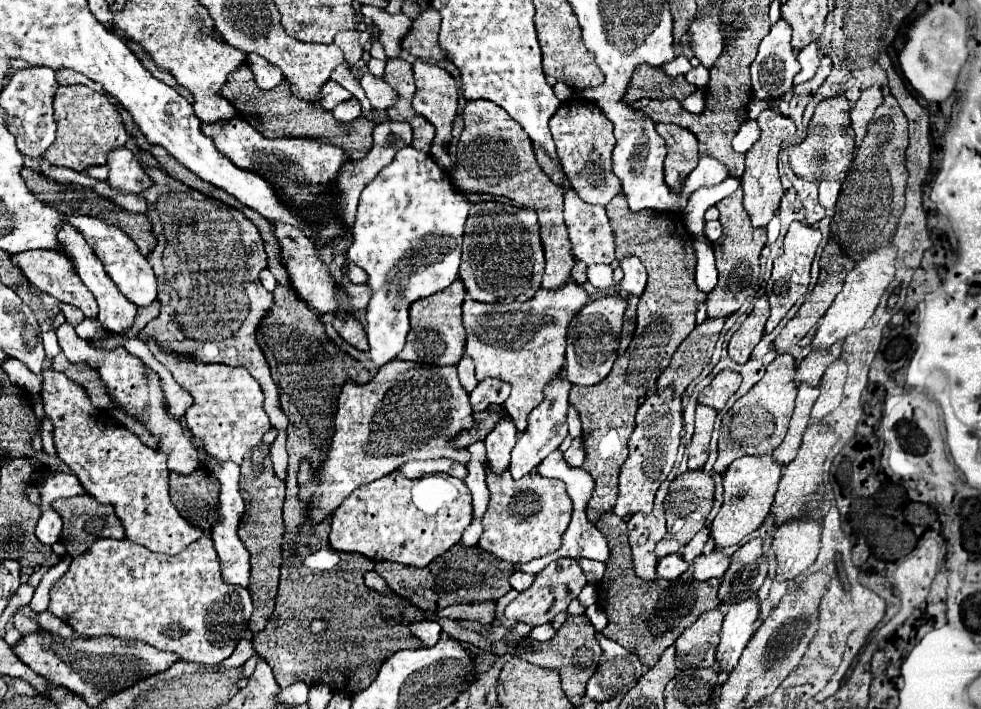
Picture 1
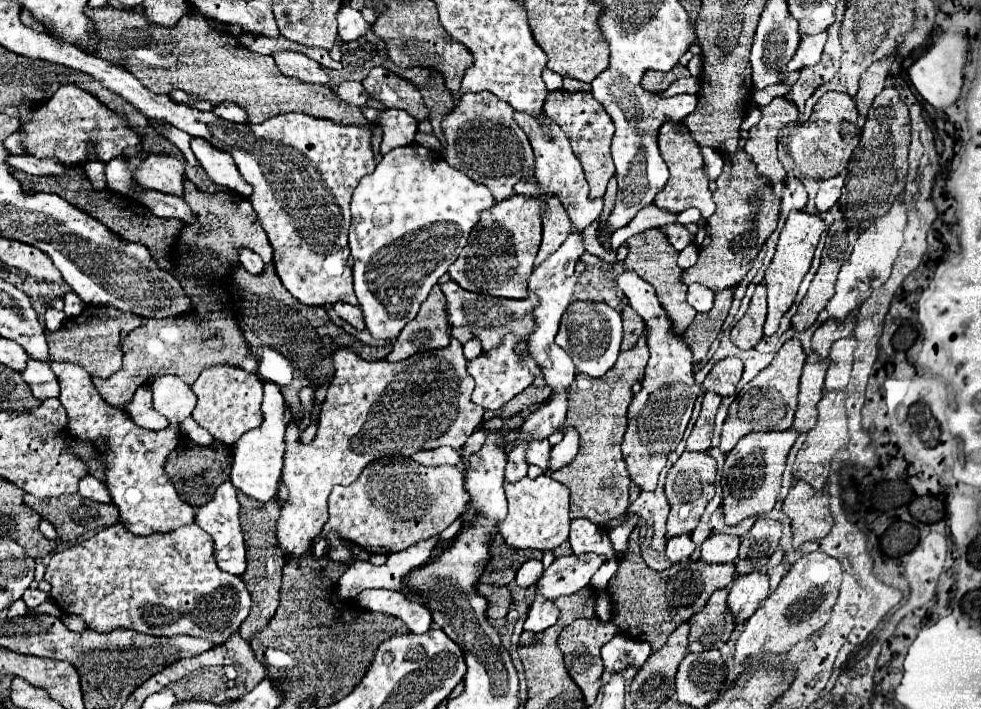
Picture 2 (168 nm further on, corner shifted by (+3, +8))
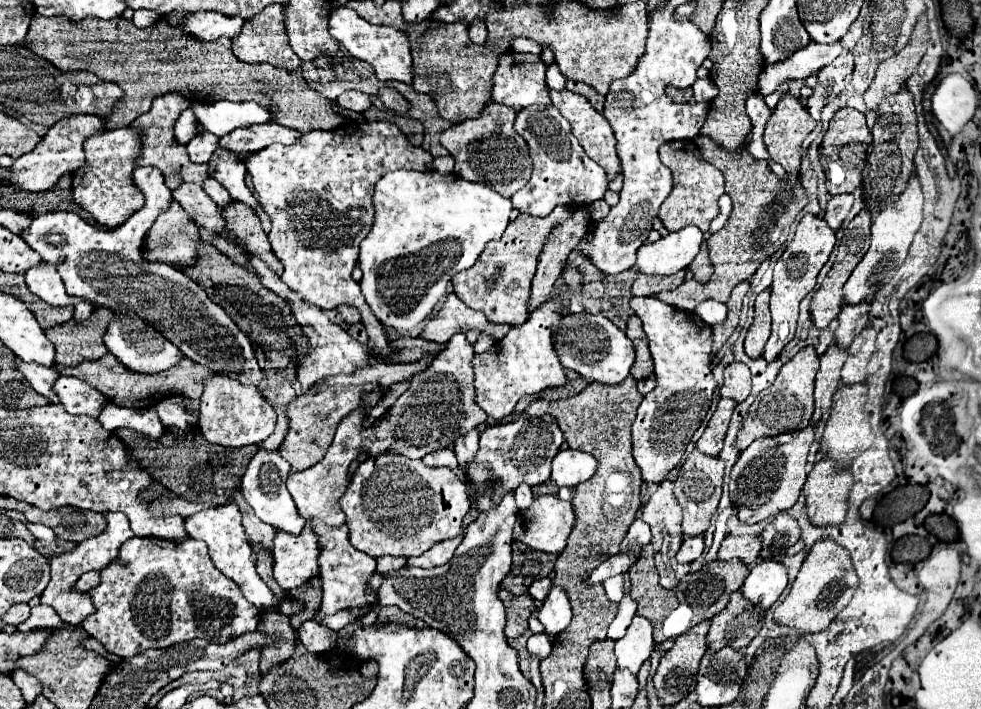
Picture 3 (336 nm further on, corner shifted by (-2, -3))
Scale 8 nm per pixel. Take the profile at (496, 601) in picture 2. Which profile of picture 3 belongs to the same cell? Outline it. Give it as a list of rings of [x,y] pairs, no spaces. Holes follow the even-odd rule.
[[[500,589],[498,597],[506,607],[506,637],[520,637],[528,629],[528,617],[532,613],[532,607],[536,607],[534,599],[528,593],[512,595],[504,589]]]

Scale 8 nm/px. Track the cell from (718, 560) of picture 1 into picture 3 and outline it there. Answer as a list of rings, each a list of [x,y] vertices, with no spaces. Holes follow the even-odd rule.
[[[742,535],[742,537],[726,537],[718,549],[718,561],[738,559],[744,565],[750,565],[758,559],[760,553],[760,537],[758,535]]]

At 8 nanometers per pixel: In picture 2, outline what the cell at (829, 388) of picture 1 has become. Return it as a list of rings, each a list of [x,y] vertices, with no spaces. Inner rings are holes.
[[[847,336],[833,344],[831,354],[829,354],[831,366],[827,370],[825,390],[843,390],[847,386],[849,376],[851,376],[855,346],[857,346],[857,340],[853,336]]]

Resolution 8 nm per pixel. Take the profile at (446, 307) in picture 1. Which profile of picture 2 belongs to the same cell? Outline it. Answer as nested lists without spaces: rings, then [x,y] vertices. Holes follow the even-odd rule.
[[[433,286],[429,298],[421,304],[419,314],[411,320],[399,334],[393,350],[385,356],[387,362],[401,362],[417,352],[445,348],[451,338],[451,328],[447,324],[445,298],[439,286]]]

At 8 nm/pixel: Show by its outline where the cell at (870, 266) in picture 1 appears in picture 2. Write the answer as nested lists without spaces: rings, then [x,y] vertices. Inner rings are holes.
[[[897,198],[885,216],[877,218],[875,222],[871,222],[871,226],[865,232],[861,232],[861,236],[855,242],[853,254],[849,256],[849,260],[841,266],[841,270],[837,274],[835,296],[827,304],[827,312],[833,314],[833,318],[839,318],[839,320],[845,318],[849,312],[859,308],[865,302],[865,298],[871,296],[875,286],[883,286],[883,282],[891,274],[891,266],[903,244],[905,226],[907,226],[907,208],[905,208],[903,200]]]

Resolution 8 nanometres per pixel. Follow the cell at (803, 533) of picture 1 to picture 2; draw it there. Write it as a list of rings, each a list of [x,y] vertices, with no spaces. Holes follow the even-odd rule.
[[[799,480],[789,490],[783,512],[793,520],[793,546],[801,542],[823,538],[831,526],[833,516],[829,510],[829,492],[813,490],[805,480]]]

